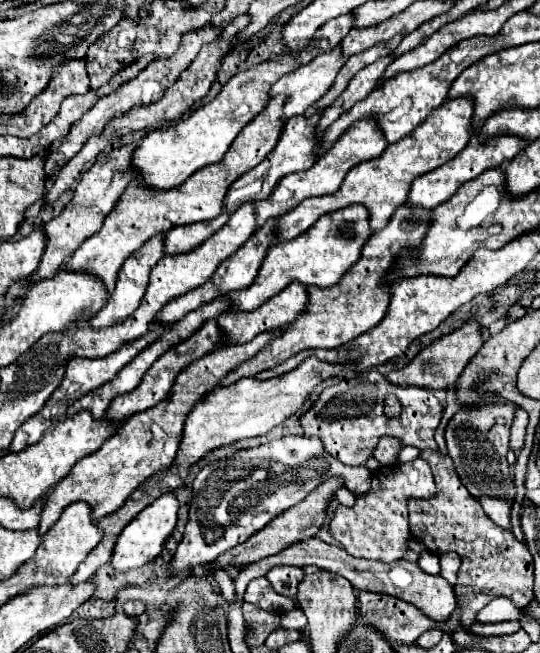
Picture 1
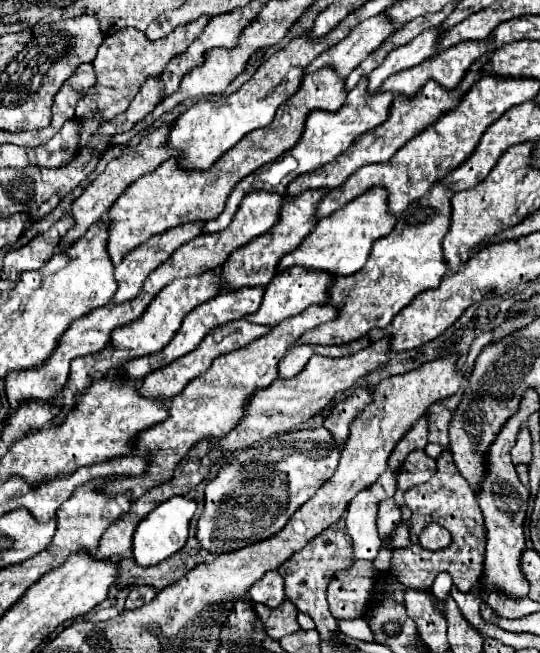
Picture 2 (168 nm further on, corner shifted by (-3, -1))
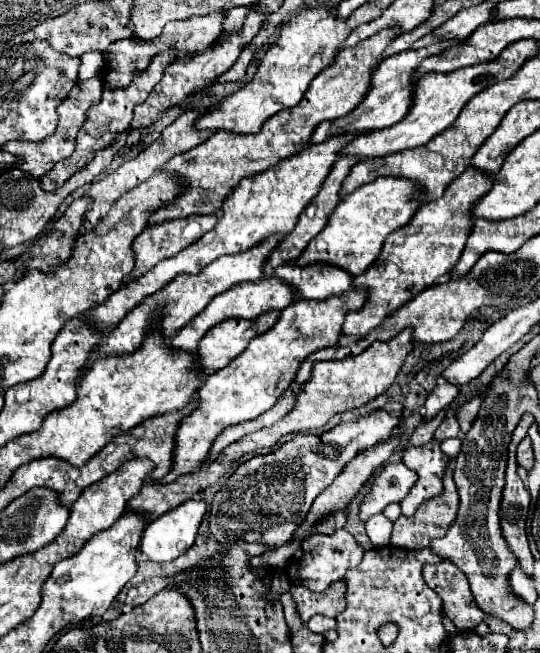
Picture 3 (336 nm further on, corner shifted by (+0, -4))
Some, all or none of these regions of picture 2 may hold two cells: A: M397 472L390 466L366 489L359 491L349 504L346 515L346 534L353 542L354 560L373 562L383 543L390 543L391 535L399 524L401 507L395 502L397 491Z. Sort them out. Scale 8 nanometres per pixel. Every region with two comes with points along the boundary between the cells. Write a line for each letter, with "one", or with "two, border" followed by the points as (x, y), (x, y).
A: two, border (393, 498), (385, 498), (377, 505), (375, 527), (378, 536), (384, 542)

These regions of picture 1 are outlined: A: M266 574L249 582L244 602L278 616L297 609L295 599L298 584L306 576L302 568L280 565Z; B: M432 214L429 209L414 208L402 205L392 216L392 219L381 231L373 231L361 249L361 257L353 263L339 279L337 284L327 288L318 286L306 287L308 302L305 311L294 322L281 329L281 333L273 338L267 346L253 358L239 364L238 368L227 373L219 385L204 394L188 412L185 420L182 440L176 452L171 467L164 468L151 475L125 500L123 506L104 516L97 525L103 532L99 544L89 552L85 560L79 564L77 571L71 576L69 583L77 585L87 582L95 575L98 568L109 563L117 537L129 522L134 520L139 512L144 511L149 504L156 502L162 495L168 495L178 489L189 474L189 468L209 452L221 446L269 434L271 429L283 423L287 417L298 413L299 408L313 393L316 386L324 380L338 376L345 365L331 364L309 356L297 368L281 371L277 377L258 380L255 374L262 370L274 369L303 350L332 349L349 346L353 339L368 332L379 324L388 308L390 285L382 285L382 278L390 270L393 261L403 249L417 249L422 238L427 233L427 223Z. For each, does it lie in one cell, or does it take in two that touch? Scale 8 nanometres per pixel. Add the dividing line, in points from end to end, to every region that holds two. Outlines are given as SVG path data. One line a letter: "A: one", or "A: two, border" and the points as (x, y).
A: two, border (263, 577), (276, 591), (294, 600)
B: two, border (253, 377), (246, 376), (229, 385), (219, 385)

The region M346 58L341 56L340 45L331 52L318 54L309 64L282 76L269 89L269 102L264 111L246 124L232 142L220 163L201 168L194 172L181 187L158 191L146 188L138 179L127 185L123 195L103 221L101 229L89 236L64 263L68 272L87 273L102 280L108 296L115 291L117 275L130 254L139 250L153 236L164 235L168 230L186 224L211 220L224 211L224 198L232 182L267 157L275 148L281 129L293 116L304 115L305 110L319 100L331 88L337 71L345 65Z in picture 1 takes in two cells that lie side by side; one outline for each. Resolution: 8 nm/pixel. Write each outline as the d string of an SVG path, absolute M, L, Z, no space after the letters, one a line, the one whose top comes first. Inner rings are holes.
M338 45L331 52L318 54L309 64L289 72L289 74L282 76L276 84L273 84L273 87L269 89L269 98L273 99L276 96L283 96L285 99L280 116L281 122L287 123L287 120L292 119L293 116L304 115L305 110L331 88L335 77L337 77L337 71L345 65L345 61L346 58L341 56L341 48Z
M283 96L269 99L264 111L246 124L232 142L220 163L201 168L194 172L181 187L158 191L146 188L138 179L127 185L123 195L103 221L101 229L89 236L64 263L68 272L87 273L102 280L108 296L115 291L117 275L130 254L139 250L153 236L164 235L168 230L186 224L211 220L224 211L224 198L232 182L267 157L275 148L284 123L281 122Z

